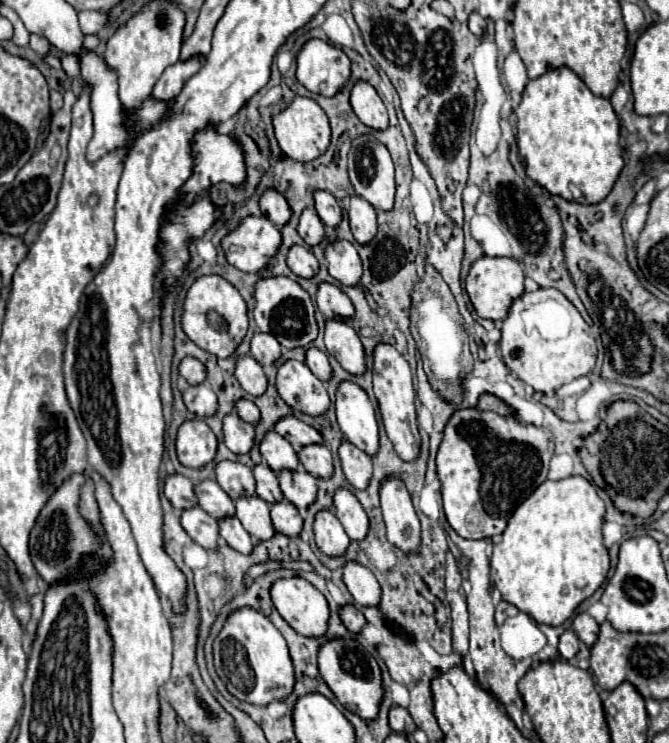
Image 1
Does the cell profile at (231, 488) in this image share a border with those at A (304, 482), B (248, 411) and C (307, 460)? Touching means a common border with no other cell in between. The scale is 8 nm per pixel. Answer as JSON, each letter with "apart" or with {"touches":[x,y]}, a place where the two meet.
{"A":"apart","B":"apart","C":"apart"}

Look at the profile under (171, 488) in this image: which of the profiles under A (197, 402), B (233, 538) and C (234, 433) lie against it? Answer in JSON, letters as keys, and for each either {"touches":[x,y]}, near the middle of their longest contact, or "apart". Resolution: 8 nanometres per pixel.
{"A":"apart","B":"apart","C":"apart"}

